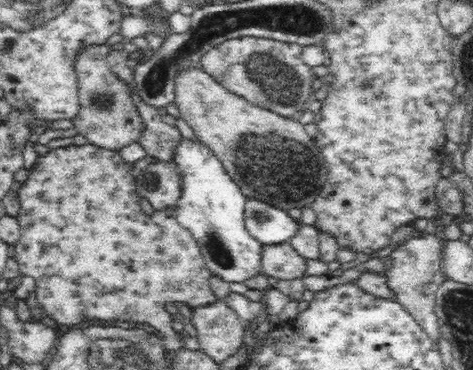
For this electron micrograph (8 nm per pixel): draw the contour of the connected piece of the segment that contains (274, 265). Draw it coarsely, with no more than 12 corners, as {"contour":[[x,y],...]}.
{"contour":[[290,244],[263,246],[272,281],[302,279],[308,259]]}

